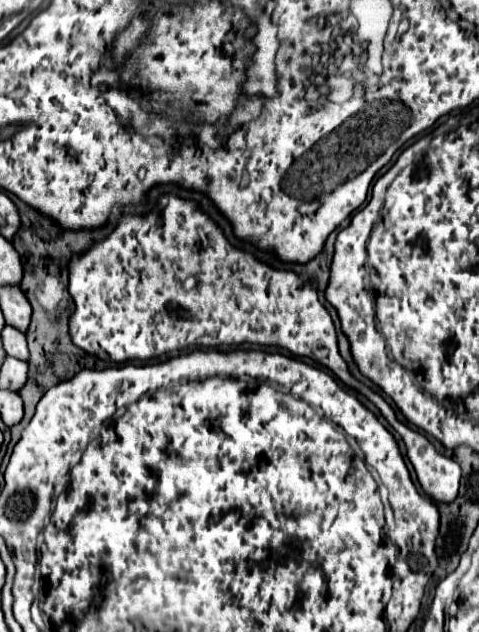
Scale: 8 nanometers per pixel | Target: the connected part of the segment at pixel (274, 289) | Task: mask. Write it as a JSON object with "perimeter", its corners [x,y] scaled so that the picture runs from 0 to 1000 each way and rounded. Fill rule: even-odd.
{"perimeter":[[[347,309],[330,321],[326,331],[305,343],[255,343],[242,366],[225,375],[225,381],[192,388],[175,403],[154,403],[146,413],[146,467],[159,479],[159,492],[146,502],[146,530],[150,540],[188,559],[188,543],[205,543],[213,555],[230,562],[234,571],[255,574],[267,568],[322,568],[351,555],[376,555],[397,547],[420,547],[453,552],[461,546],[501,546],[501,543],[534,543],[534,546],[572,546],[605,555],[610,562],[639,562],[676,581],[685,581],[718,609],[739,612],[747,622],[764,625],[797,653],[797,660],[818,672],[818,679],[839,691],[852,726],[868,742],[873,761],[889,783],[898,783],[914,796],[944,796],[956,783],[960,767],[960,736],[927,720],[919,720],[902,701],[873,682],[860,682],[843,669],[835,669],[818,650],[818,644],[772,612],[747,606],[718,568],[706,559],[701,524],[689,505],[689,495],[664,476],[660,457],[651,451],[630,451],[626,460],[626,438],[610,429],[568,426],[555,416],[534,413],[530,405],[511,396],[484,391],[474,377],[451,359],[443,347],[434,347],[405,318],[380,318],[359,309]],[[409,381],[434,381],[438,388],[430,397],[413,400]]]}

